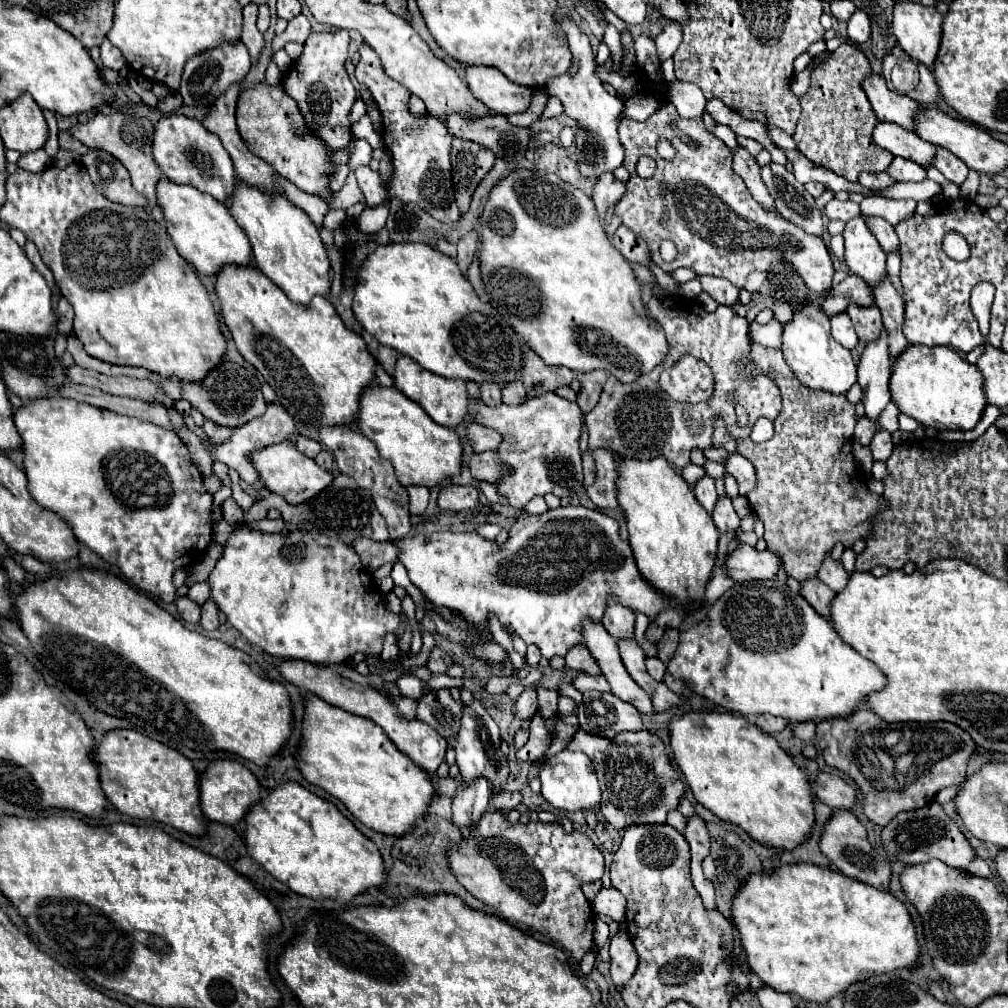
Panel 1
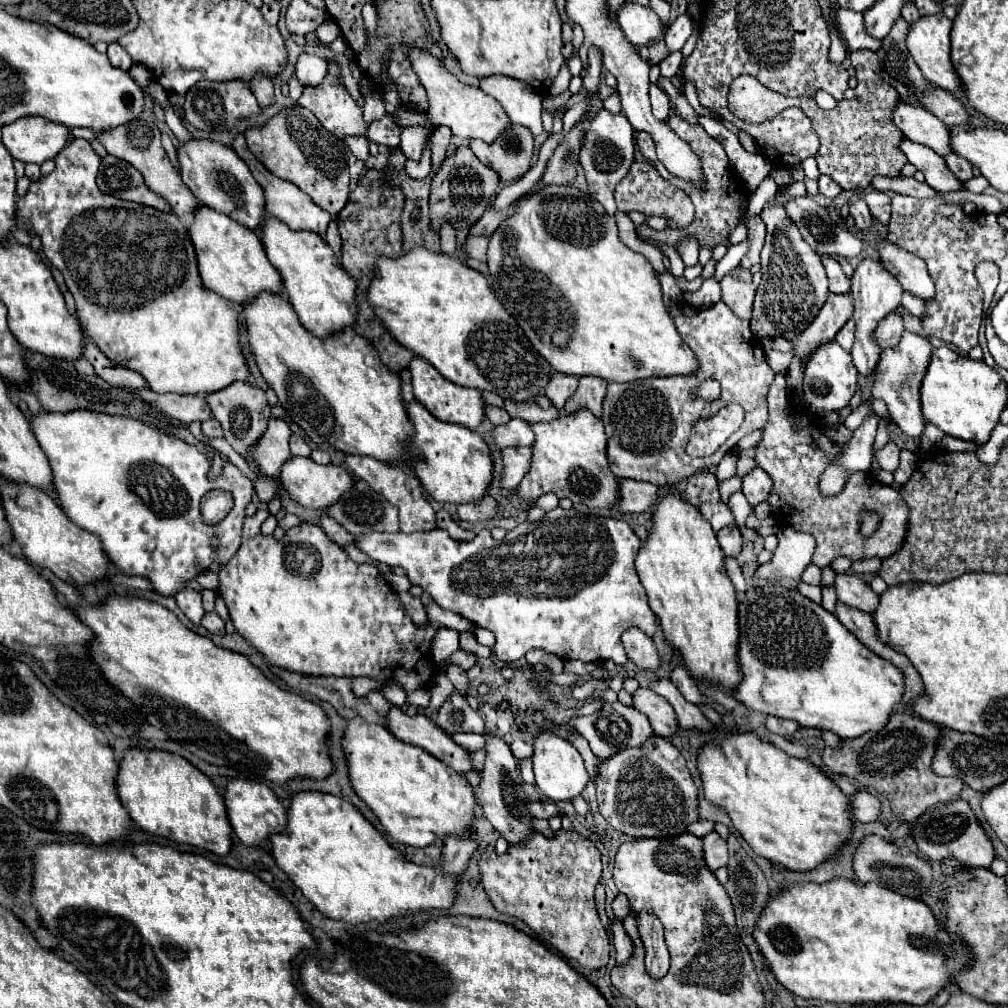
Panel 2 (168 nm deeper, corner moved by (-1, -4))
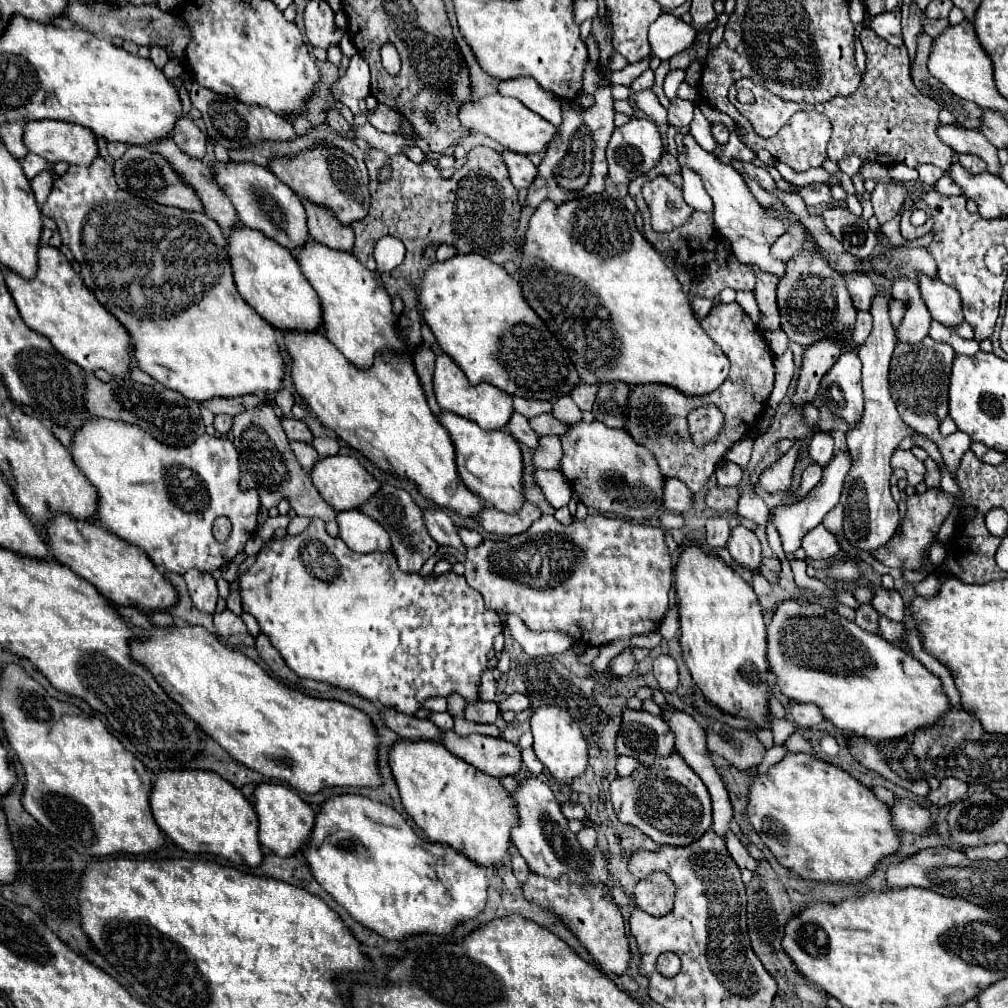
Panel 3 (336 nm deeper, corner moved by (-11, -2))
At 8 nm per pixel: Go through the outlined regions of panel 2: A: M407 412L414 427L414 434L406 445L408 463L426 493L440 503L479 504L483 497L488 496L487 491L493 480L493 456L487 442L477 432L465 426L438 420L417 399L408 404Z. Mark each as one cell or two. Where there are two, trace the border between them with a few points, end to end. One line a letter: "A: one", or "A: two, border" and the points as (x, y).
A: one

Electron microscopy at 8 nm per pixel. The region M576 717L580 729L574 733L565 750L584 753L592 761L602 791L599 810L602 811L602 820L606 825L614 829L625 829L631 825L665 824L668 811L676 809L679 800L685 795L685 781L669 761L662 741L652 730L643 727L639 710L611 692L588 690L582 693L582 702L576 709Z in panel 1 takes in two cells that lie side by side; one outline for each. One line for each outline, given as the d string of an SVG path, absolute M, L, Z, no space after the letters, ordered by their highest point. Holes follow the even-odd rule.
M588 690L582 693L582 702L576 709L576 717L581 730L608 738L619 732L644 728L639 710L611 692Z
M579 729L565 750L584 753L592 761L602 791L599 806L602 820L614 829L665 824L668 811L676 809L685 795L685 781L681 773L671 764L662 741L652 730L624 731L608 738Z

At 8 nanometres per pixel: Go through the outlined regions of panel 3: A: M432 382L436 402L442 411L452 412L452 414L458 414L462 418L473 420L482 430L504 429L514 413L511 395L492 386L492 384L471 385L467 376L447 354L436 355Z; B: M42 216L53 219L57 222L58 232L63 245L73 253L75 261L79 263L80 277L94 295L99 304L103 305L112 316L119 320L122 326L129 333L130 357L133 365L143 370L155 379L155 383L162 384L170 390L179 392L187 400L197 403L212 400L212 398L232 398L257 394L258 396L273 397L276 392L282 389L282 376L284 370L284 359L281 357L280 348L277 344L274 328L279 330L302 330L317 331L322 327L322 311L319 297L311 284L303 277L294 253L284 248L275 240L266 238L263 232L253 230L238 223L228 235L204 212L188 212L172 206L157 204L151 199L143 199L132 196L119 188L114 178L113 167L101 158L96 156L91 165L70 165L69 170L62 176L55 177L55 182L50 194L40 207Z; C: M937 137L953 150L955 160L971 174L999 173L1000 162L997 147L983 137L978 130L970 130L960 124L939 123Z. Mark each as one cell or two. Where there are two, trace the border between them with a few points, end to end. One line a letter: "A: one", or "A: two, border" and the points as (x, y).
A: one
B: two, border (225, 236), (225, 251), (236, 292), (259, 316), (274, 327)
C: two, border (955, 156), (962, 153), (978, 155), (986, 164), (987, 170)

